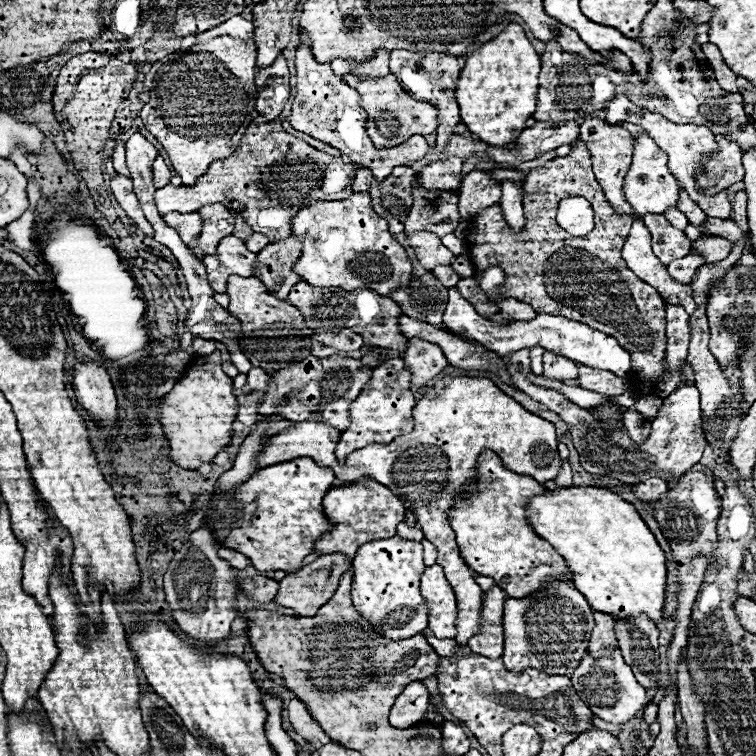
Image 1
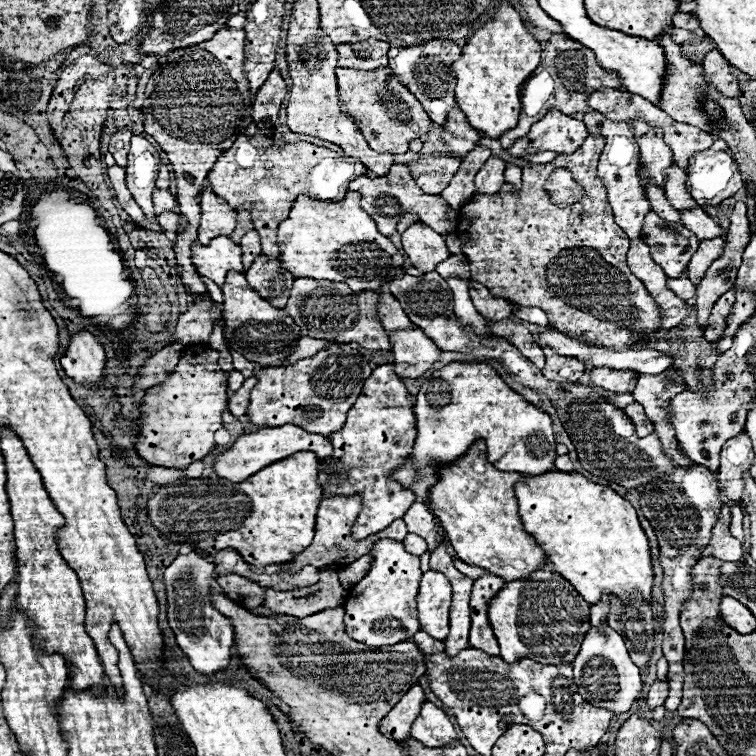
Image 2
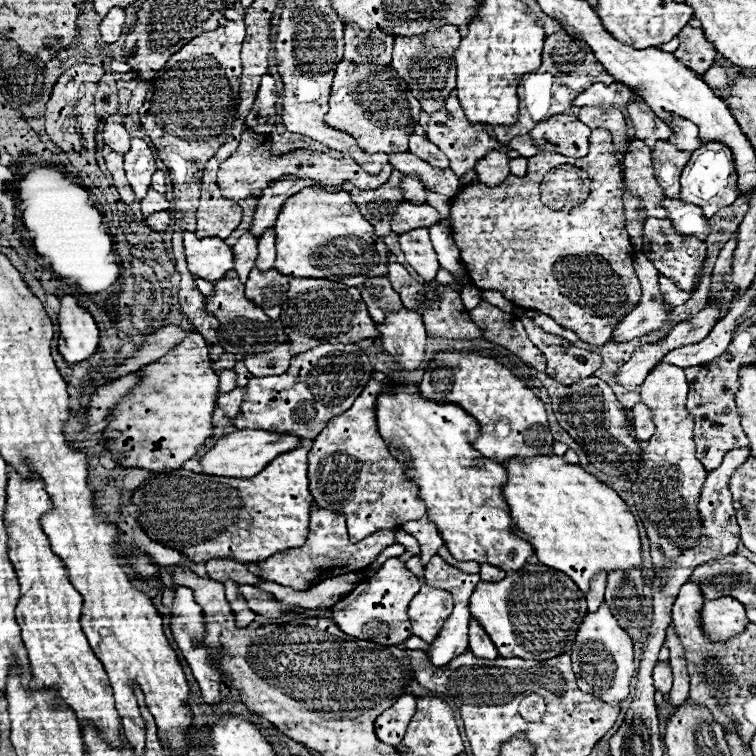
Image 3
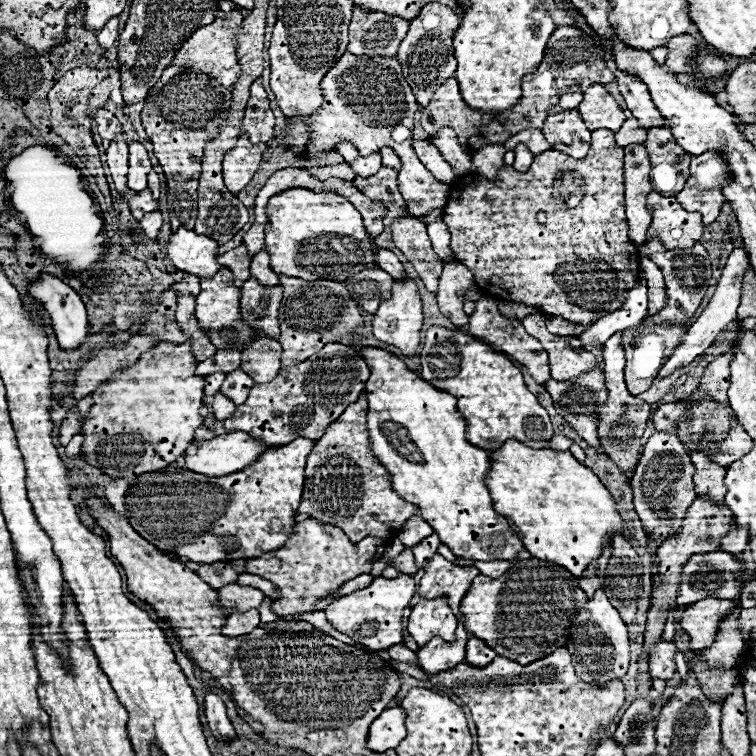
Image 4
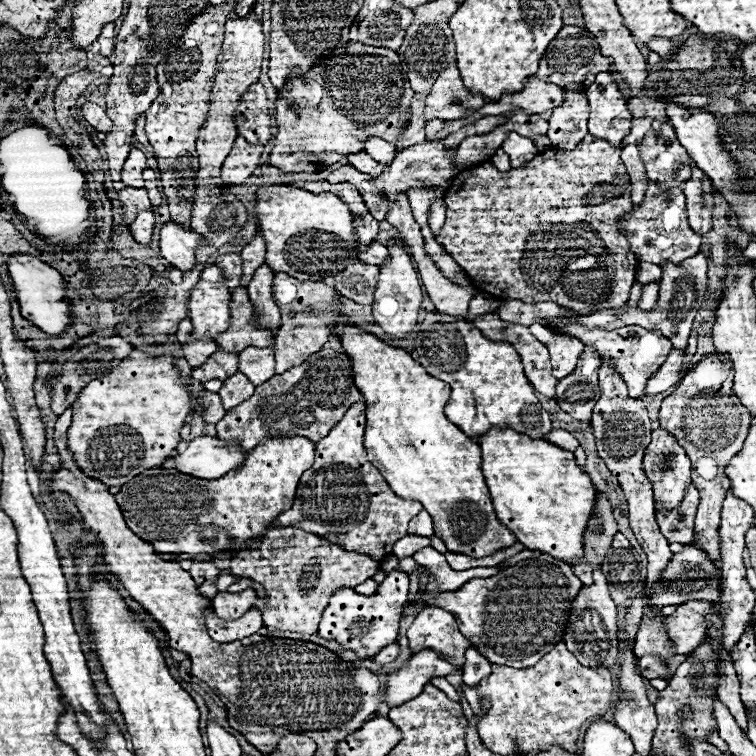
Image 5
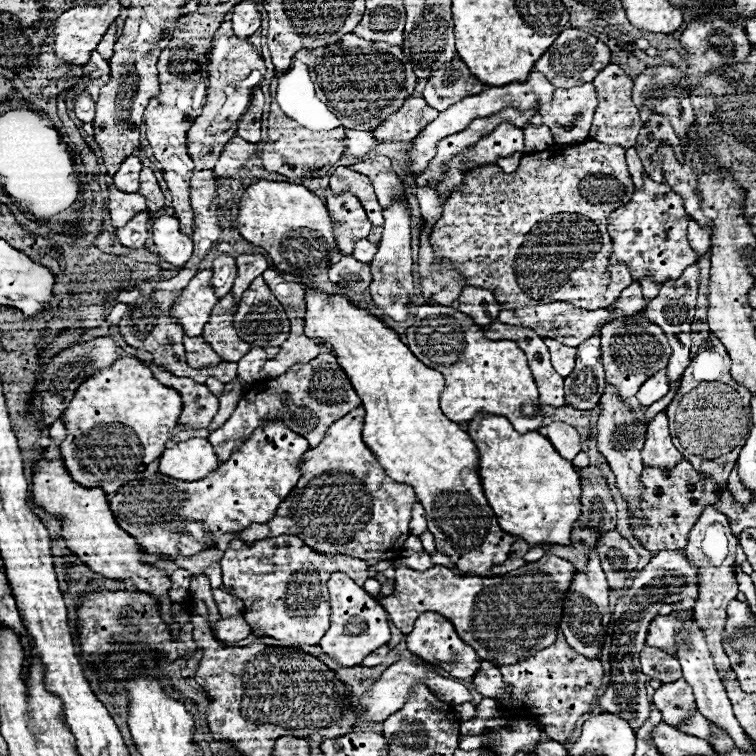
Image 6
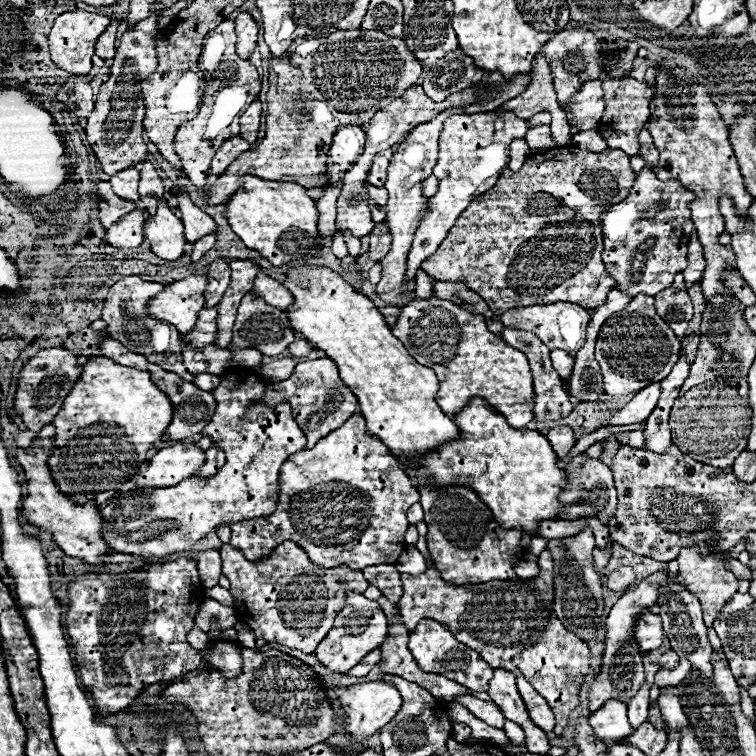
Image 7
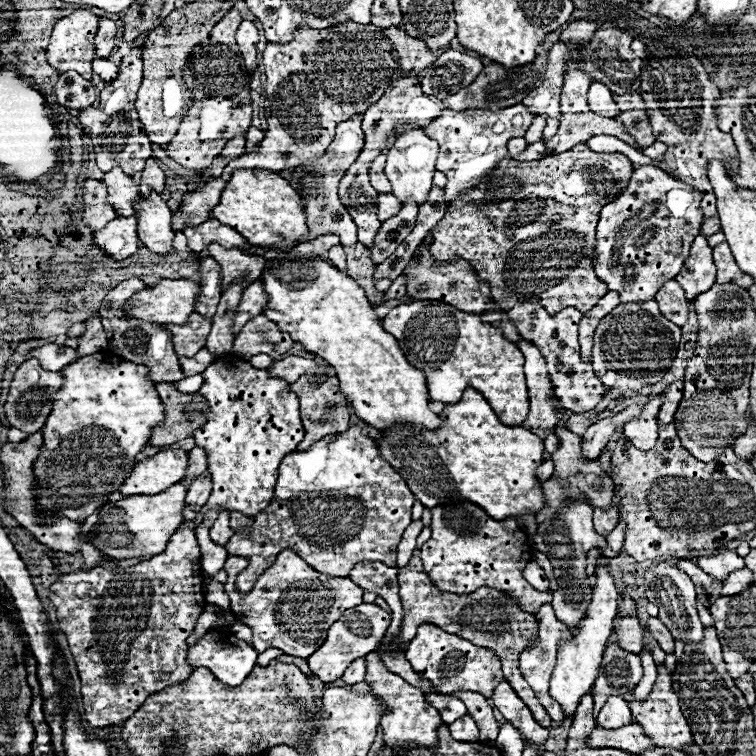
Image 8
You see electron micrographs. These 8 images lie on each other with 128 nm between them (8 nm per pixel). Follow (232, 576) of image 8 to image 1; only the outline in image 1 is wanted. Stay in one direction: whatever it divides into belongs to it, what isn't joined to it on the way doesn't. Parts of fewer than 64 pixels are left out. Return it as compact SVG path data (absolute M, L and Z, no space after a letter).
M360 478L354 486L328 490L322 500L322 508L332 528L324 532L320 540L314 542L316 556L340 552L348 558L354 558L356 550L362 544L370 540L384 540L384 538L396 536L396 528L404 520L404 504L388 488L384 488L382 484L376 484L376 480L372 478Z

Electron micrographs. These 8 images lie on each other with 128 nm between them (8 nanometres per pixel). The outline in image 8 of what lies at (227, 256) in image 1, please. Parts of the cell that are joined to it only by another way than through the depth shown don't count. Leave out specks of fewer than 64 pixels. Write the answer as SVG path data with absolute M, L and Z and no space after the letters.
M150 192L148 198L138 198L132 206L138 220L138 238L142 244L156 254L168 254L174 240L174 230L170 226L172 210L158 192Z

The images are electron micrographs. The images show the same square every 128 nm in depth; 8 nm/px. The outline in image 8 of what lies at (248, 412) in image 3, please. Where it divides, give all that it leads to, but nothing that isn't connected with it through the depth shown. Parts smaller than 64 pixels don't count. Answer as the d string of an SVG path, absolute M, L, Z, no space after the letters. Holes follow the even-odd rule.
M330 370L328 380L322 382L322 384L318 384L318 386L310 384L306 378L300 378L298 382L290 384L290 388L300 398L300 418L304 422L304 430L306 430L306 436L300 442L300 450L308 450L314 442L318 442L318 440L322 440L326 436L334 436L334 434L346 432L350 428L348 400L338 390L338 378L336 378L334 370ZM204 472L202 478L194 480L188 488L188 494L186 494L186 508L184 508L184 522L182 526L176 530L176 534L170 538L168 546L164 552L152 556L150 560L146 562L140 562L136 566L130 566L130 568L102 568L102 566L96 566L92 570L76 570L76 572L70 572L70 574L64 574L60 576L52 586L50 586L50 600L56 608L56 618L60 622L60 628L62 632L66 634L68 638L68 644L70 644L70 650L72 650L72 656L76 660L76 666L78 666L78 674L80 674L80 680L82 680L82 698L84 698L84 716L86 716L86 722L92 726L92 728L106 728L106 726L116 726L116 724L122 724L126 722L144 702L148 696L172 686L172 684L178 684L182 680L186 680L190 674L192 674L192 668L188 668L186 664L186 638L192 634L194 626L196 626L196 620L200 616L200 612L204 610L204 580L202 580L202 574L200 574L200 548L198 548L198 542L196 542L196 534L194 534L194 520L196 520L196 514L202 510L202 506L206 504L208 496L210 496L210 488L212 488L212 482L210 482L210 476L208 472Z

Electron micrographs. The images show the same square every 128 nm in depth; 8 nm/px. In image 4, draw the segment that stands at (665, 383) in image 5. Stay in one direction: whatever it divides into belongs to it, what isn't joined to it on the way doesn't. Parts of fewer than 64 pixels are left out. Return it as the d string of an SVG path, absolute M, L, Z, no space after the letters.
M742 242L736 250L730 254L728 264L726 264L726 268L724 268L724 272L722 272L722 278L720 278L718 286L716 286L716 292L714 292L710 304L708 304L706 310L700 314L700 318L696 320L696 324L692 324L692 326L688 328L688 332L682 336L682 340L680 340L680 344L676 346L674 354L672 354L672 356L668 358L668 362L660 368L658 378L668 378L668 376L672 376L676 370L686 368L692 360L696 360L696 358L714 342L716 334L722 332L724 326L728 326L730 322L736 320L736 310L738 310L738 304L740 304L740 292L742 292L742 278L744 278L744 272L746 272L746 268L748 268L748 264L750 264L750 262L748 262L748 254L744 252L744 244Z

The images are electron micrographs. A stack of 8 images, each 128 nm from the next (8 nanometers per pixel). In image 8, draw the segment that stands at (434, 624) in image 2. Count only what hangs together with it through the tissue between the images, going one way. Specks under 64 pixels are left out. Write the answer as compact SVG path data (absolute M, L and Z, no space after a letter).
M434 624L418 626L416 636L410 640L404 656L412 664L414 672L422 674L422 678L430 680L430 684L444 694L470 690L490 698L494 688L504 680L500 658L494 650L474 646L468 640L462 640L456 634L448 634Z

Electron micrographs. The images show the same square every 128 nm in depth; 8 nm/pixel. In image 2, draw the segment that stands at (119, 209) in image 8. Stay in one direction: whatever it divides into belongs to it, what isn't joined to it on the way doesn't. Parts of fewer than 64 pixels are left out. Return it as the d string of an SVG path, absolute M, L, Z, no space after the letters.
M132 136L126 166L126 186L148 218L156 216L152 212L152 192L158 176L158 166L160 166L158 150L146 138Z

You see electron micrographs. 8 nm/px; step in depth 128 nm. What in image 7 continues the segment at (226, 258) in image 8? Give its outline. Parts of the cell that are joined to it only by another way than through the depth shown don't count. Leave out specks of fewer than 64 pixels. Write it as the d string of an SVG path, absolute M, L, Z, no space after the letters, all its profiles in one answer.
M208 234L208 236L204 236L204 238L200 238L196 244L194 244L194 248L192 248L192 262L196 262L196 260L200 260L208 250L212 250L216 246L216 234Z

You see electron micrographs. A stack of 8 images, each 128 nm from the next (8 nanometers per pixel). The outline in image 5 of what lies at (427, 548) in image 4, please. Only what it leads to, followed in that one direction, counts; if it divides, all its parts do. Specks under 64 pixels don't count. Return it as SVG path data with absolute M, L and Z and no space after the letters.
M404 536L404 540L398 540L396 546L394 546L394 556L398 558L406 558L406 556L414 556L420 548L426 548L430 546L430 540L424 538L424 536Z

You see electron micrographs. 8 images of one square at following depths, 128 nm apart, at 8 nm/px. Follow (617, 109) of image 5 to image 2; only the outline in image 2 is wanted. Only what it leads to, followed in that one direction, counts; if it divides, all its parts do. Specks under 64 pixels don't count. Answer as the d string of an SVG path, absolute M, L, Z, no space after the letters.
M590 110L584 114L584 124L590 134L602 134L606 136L606 146L602 150L600 162L598 162L598 176L604 180L608 202L614 210L614 218L620 224L620 228L628 234L630 240L642 236L642 224L646 212L650 212L650 202L646 200L644 188L638 180L638 146L634 140L634 134L626 122L610 122L604 114Z

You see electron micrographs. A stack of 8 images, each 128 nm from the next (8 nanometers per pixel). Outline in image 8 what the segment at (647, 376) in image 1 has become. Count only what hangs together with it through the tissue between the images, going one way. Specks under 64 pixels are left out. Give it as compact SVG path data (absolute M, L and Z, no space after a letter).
M576 144L576 148L560 156L546 156L532 162L504 158L478 186L452 200L444 218L432 228L434 242L430 252L438 264L456 258L468 260L476 268L476 274L488 282L494 300L504 310L512 308L516 302L534 300L548 312L558 312L566 306L588 312L596 300L608 292L606 284L596 278L592 266L598 214L604 204L612 202L626 188L632 172L634 166L624 154L592 152L586 144Z

